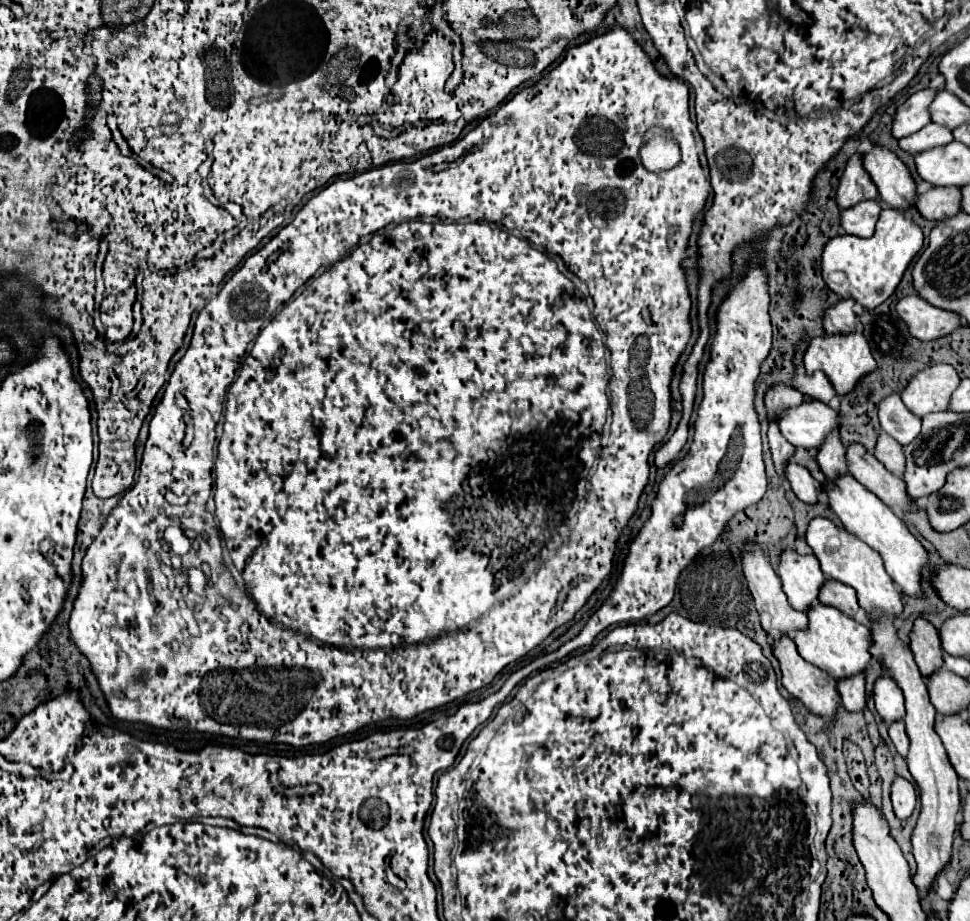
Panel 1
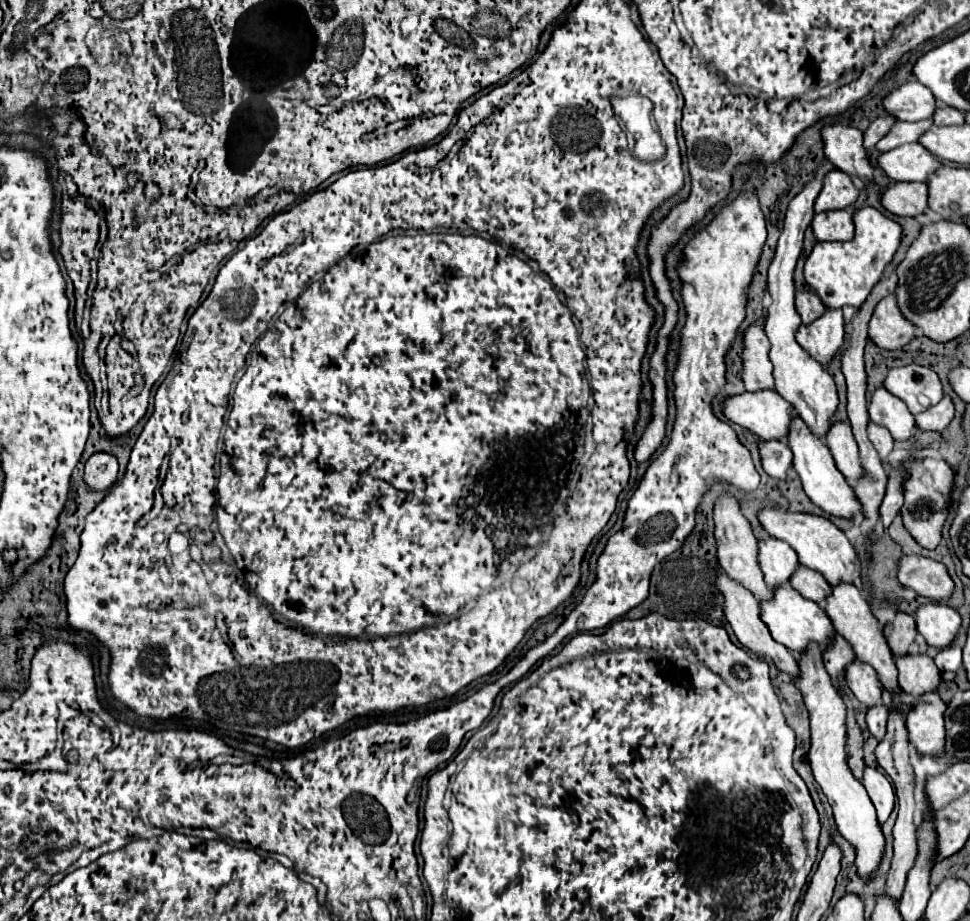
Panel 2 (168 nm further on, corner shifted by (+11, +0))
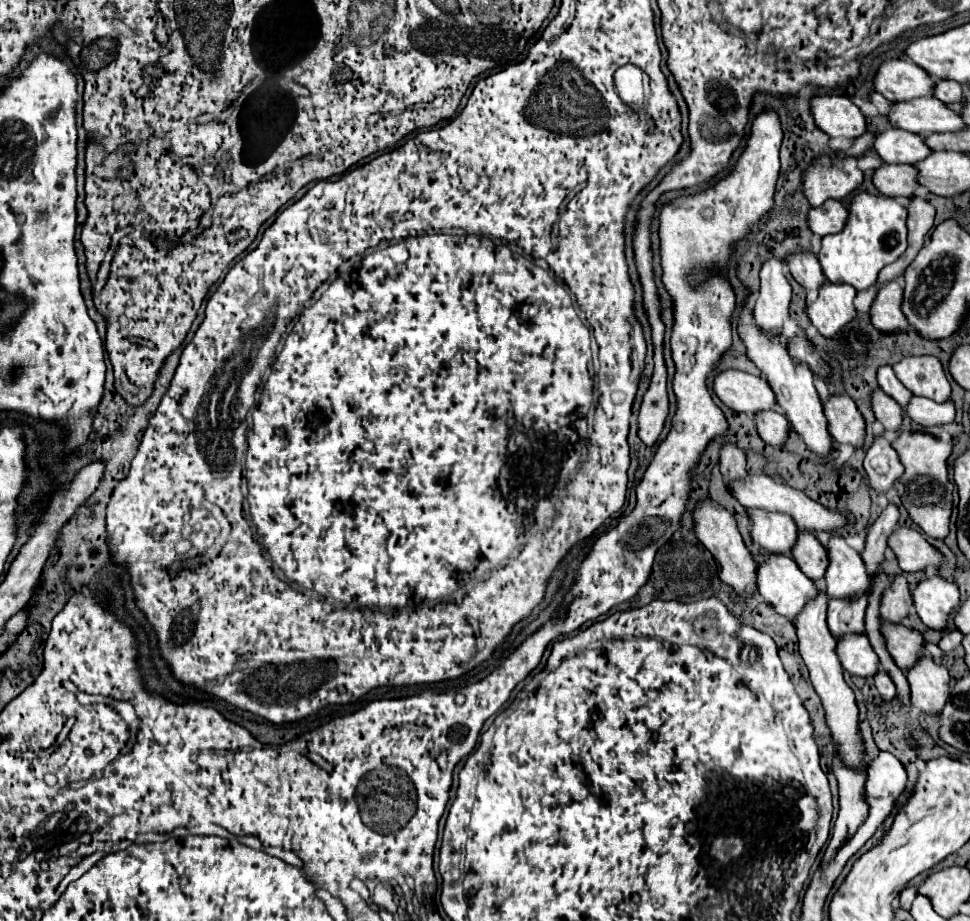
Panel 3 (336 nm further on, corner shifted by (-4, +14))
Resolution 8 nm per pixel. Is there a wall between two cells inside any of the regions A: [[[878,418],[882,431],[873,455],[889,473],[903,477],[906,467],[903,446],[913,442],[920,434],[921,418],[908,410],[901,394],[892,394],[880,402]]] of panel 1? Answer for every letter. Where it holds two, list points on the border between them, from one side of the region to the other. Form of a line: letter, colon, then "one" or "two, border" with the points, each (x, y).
A: two, border (882, 431), (885, 431), (902, 447)

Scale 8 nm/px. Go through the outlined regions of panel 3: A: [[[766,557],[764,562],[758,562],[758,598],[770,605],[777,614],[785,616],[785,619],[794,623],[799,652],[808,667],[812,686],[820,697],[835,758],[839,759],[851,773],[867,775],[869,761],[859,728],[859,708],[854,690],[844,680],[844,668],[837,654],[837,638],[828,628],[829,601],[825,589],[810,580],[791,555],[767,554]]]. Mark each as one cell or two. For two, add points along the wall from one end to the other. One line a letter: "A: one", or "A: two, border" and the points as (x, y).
A: two, border (820, 586), (817, 590), (818, 593), (797, 615), (794, 622)

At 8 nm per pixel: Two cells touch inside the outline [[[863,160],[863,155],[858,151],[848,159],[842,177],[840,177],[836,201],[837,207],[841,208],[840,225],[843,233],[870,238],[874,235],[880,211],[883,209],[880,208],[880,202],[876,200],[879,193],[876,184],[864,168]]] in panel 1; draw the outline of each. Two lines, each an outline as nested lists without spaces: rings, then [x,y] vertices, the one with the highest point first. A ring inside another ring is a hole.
[[[858,151],[848,159],[840,177],[836,195],[837,207],[852,208],[863,200],[873,200],[878,197],[876,184],[865,170],[863,160],[863,155]]]
[[[863,200],[852,208],[841,209],[840,225],[843,233],[856,237],[870,238],[874,235],[876,223],[880,215],[878,200]]]

